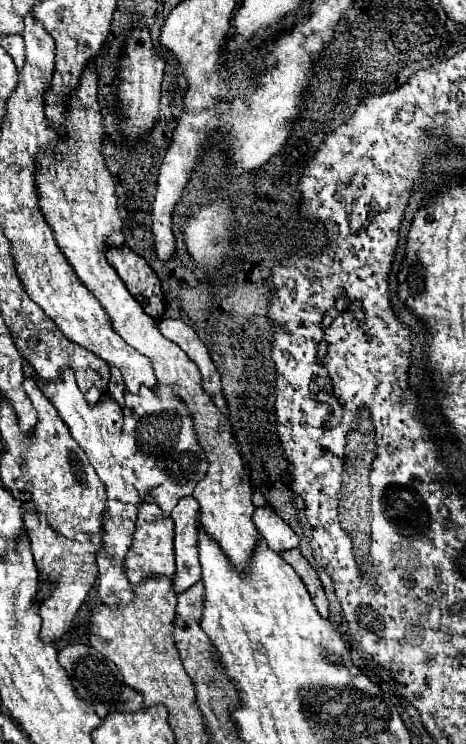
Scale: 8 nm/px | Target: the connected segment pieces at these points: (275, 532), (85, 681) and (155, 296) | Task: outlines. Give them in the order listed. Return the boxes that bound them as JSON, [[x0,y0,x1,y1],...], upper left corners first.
[[252,506,298,552],[58,642,144,718],[106,244,164,320]]

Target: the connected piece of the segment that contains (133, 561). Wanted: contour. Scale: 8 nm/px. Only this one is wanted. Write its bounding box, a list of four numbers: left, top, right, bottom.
[126,502,176,584]

